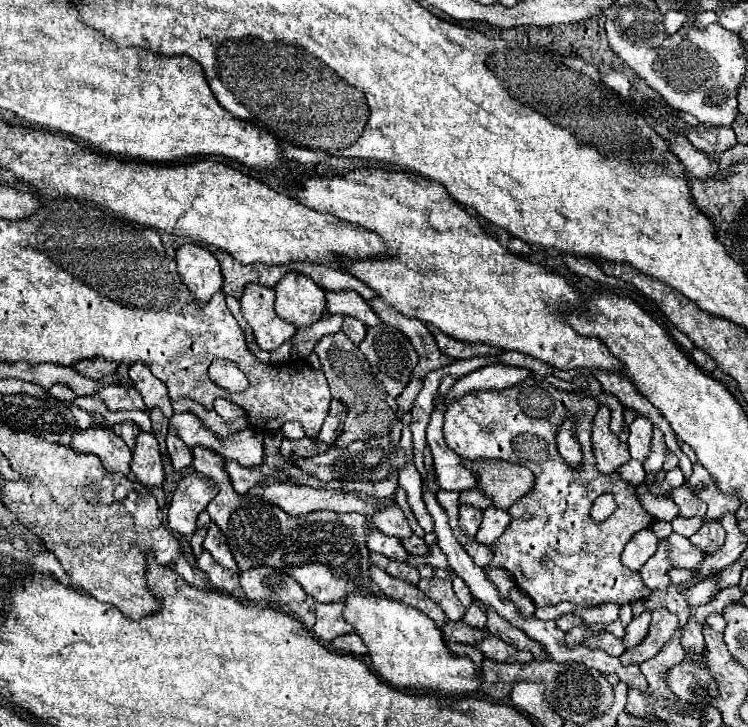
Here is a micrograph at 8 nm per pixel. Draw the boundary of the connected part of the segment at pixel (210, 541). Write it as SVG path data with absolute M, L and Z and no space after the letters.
M211 521L207 529L206 539L204 539L204 549L210 551L214 561L230 571L238 571L238 565L226 545L226 538L218 526Z

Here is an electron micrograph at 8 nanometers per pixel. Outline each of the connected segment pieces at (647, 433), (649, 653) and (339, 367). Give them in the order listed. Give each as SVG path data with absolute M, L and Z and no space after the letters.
M636 417L630 425L630 437L628 447L632 459L644 461L650 455L652 449L652 423L646 417Z
M652 617L650 623L650 641L646 641L646 651L630 651L630 655L622 655L624 665L640 665L656 657L656 653L670 641L672 631L678 629L678 617Z
M338 331L336 335L322 337L318 345L314 347L314 353L318 355L322 363L322 371L328 381L332 397L344 403L348 409L348 415L344 421L344 429L336 441L336 447L346 447L352 441L358 439L370 439L370 437L384 437L390 433L394 423L398 421L398 405L394 397L390 397L382 385L378 383L376 377L370 373L370 363L362 355L358 347L342 333Z

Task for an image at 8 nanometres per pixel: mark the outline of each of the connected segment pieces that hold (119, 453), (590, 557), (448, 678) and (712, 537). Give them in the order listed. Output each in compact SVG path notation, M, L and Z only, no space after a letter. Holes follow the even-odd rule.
M86 429L72 437L72 449L78 453L98 455L108 471L130 473L132 451L112 429Z
M528 377L510 389L468 393L452 401L444 413L444 437L456 455L470 461L508 461L534 473L533 489L508 509L512 521L490 545L494 553L490 567L510 571L536 607L558 605L562 601L578 607L602 603L626 605L652 593L642 583L640 573L620 563L626 541L640 529L650 527L652 517L642 509L634 485L626 485L618 473L604 475L596 469L590 437L598 407L598 401L590 395L566 393L542 379ZM564 419L574 419L574 435L586 457L584 477L568 467L556 449L556 435ZM602 493L614 495L616 511L608 521L596 523L590 517L590 505ZM524 513L530 513L532 519L522 521Z
M348 593L344 599L344 619L368 647L376 671L394 687L434 691L442 697L460 697L482 685L482 677L470 659L452 657L436 623L402 601L392 601L392 597L386 595Z
M706 521L690 537L690 541L692 541L692 545L700 547L706 555L712 555L724 543L724 537L726 537L726 533L724 533L724 529L722 529L722 525L718 521Z

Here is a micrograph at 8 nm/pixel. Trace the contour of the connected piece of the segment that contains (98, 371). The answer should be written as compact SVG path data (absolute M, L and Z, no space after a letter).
M94 359L94 361L78 361L74 363L74 369L86 377L92 377L92 379L100 379L108 373L114 373L118 367L118 363L114 361L106 361L106 359Z

